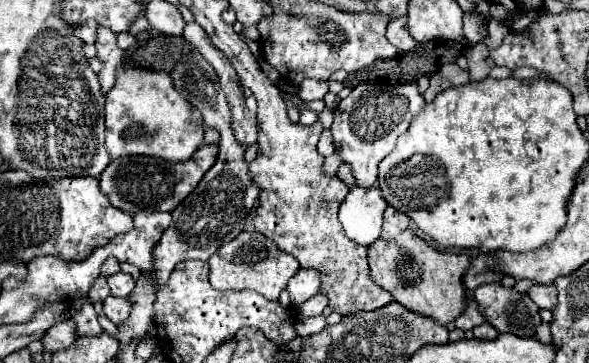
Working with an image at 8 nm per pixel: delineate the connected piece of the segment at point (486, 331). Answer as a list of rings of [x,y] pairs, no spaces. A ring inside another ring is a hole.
[[[483,322],[481,326],[475,326],[473,330],[473,336],[479,338],[479,340],[495,340],[499,336],[499,332],[489,324],[489,322]]]

